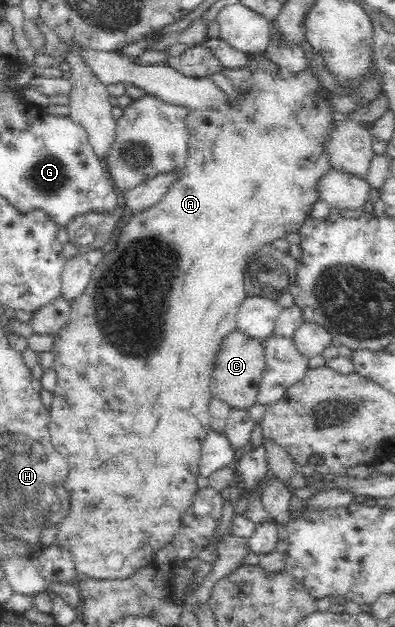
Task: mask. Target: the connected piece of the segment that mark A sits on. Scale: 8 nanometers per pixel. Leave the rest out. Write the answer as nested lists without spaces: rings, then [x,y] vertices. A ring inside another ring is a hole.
[[[255,54],[255,56],[252,56],[251,62],[248,63],[247,66],[252,71],[252,79],[254,82],[253,88],[248,93],[242,93],[240,100],[234,100],[236,101],[238,108],[234,110],[234,113],[231,116],[222,116],[221,114],[216,114],[209,110],[206,110],[206,112],[190,112],[190,118],[188,118],[188,125],[190,125],[190,150],[188,152],[187,160],[184,162],[185,168],[182,178],[174,182],[172,189],[164,196],[164,198],[162,198],[162,200],[160,200],[160,202],[158,202],[158,204],[134,213],[132,218],[130,218],[130,220],[123,226],[116,247],[111,253],[104,254],[102,260],[93,267],[89,284],[86,287],[86,292],[83,292],[80,298],[76,298],[76,300],[69,302],[69,305],[71,306],[70,321],[66,322],[66,324],[59,330],[57,334],[58,340],[56,340],[56,344],[52,346],[51,352],[54,358],[52,367],[54,367],[54,370],[58,373],[58,385],[56,390],[52,393],[52,404],[50,404],[51,409],[49,412],[49,434],[51,435],[54,449],[58,450],[58,452],[62,452],[62,456],[64,456],[64,458],[68,460],[68,464],[70,464],[70,474],[68,474],[68,478],[66,478],[66,492],[68,492],[68,498],[70,498],[70,508],[68,508],[66,516],[63,516],[60,519],[60,522],[54,526],[56,528],[56,538],[54,538],[53,546],[65,550],[65,552],[71,556],[71,561],[73,562],[73,567],[78,577],[82,576],[98,581],[126,580],[126,578],[138,572],[142,567],[152,565],[156,561],[156,554],[158,554],[164,546],[168,546],[169,544],[173,545],[176,534],[182,527],[182,516],[184,516],[186,510],[192,506],[194,496],[196,496],[199,489],[196,480],[201,476],[199,474],[201,446],[204,438],[206,438],[206,434],[211,430],[210,420],[208,419],[208,401],[212,397],[210,386],[212,372],[220,342],[222,342],[222,339],[231,330],[237,328],[237,310],[240,308],[243,298],[247,295],[243,285],[243,272],[246,268],[247,256],[250,255],[259,244],[269,243],[277,238],[282,238],[285,236],[286,232],[296,232],[302,219],[311,214],[312,203],[318,200],[318,197],[316,197],[315,186],[317,176],[330,167],[327,165],[327,160],[324,158],[322,149],[319,147],[319,142],[321,141],[323,132],[329,129],[329,124],[332,122],[332,111],[330,111],[328,100],[324,98],[324,93],[322,93],[324,92],[324,88],[318,82],[316,75],[314,75],[310,69],[307,69],[304,70],[302,74],[298,74],[298,76],[292,76],[289,72],[280,70],[274,63],[270,62],[268,58],[265,58],[263,54]],[[146,462],[164,462],[164,464],[174,464],[174,466],[150,466],[150,464],[146,464]]]

